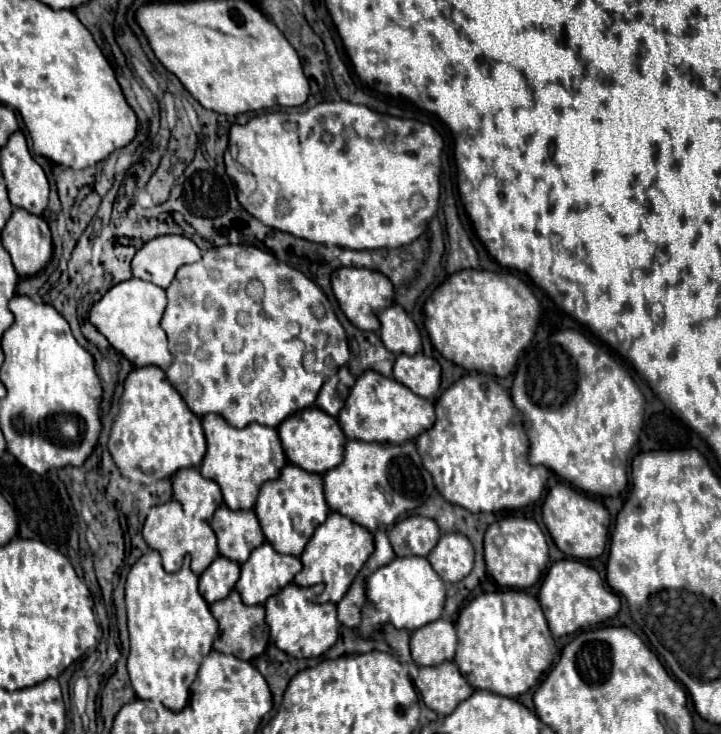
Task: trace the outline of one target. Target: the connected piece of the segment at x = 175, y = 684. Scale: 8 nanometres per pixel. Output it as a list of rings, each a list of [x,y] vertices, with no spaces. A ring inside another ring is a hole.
[[[157,550],[141,556],[129,570],[125,584],[125,604],[127,626],[130,641],[130,653],[127,658],[127,670],[131,678],[131,686],[141,700],[159,700],[171,712],[179,712],[185,708],[189,700],[189,686],[193,684],[201,660],[211,652],[213,640],[219,632],[217,620],[209,612],[209,604],[199,594],[197,588],[199,576],[191,572],[189,560],[183,562],[181,570],[165,572],[161,566],[161,556]]]

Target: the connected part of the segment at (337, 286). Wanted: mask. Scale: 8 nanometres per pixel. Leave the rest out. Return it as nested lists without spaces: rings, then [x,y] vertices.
[[[339,268],[331,276],[331,286],[341,310],[355,328],[371,332],[379,330],[379,312],[393,304],[393,284],[381,272],[367,268]]]

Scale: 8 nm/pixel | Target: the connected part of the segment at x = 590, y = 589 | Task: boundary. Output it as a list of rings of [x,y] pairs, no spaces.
[[[559,560],[549,568],[549,572],[541,584],[539,604],[545,612],[551,634],[555,638],[575,634],[575,632],[581,632],[587,628],[595,628],[595,626],[611,620],[621,608],[617,594],[603,584],[601,576],[591,566],[587,566],[579,560]]]

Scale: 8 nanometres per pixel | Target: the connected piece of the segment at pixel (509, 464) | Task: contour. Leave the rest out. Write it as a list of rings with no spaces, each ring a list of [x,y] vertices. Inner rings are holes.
[[[467,374],[441,394],[435,412],[435,426],[423,432],[415,444],[439,494],[447,502],[477,514],[525,508],[543,496],[549,470],[529,464],[529,438],[521,412],[515,410],[509,392],[491,376]]]

